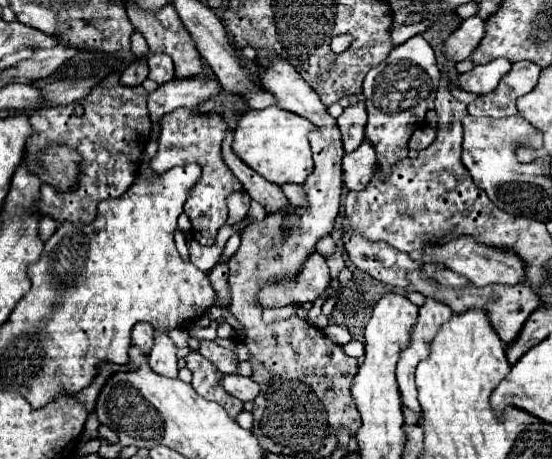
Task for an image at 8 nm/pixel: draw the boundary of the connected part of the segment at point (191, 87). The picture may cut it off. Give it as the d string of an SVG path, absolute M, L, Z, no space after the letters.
M173 79L161 85L157 91L149 93L147 107L151 113L151 121L159 121L165 113L171 113L179 107L197 109L219 91L221 85L215 79Z

